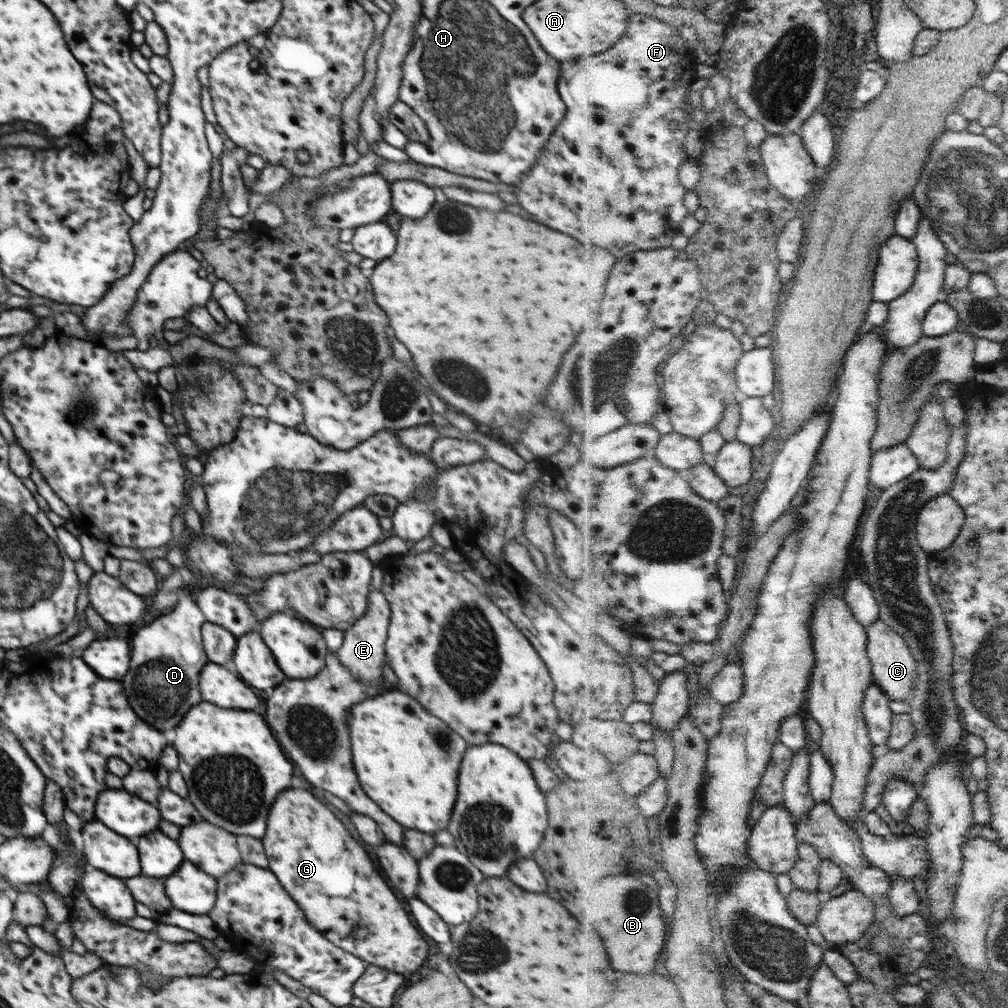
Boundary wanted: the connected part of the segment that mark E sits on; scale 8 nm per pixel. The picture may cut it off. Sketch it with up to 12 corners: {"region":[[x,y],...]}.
{"region":[[372,589],[360,619],[334,651],[363,683],[386,664],[389,602]]}

